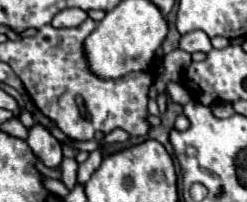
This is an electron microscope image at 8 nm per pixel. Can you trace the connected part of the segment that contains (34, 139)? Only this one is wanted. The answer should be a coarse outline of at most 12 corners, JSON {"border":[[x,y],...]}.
{"border":[[35,124],[27,138],[33,154],[47,166],[61,166],[61,144]]}

